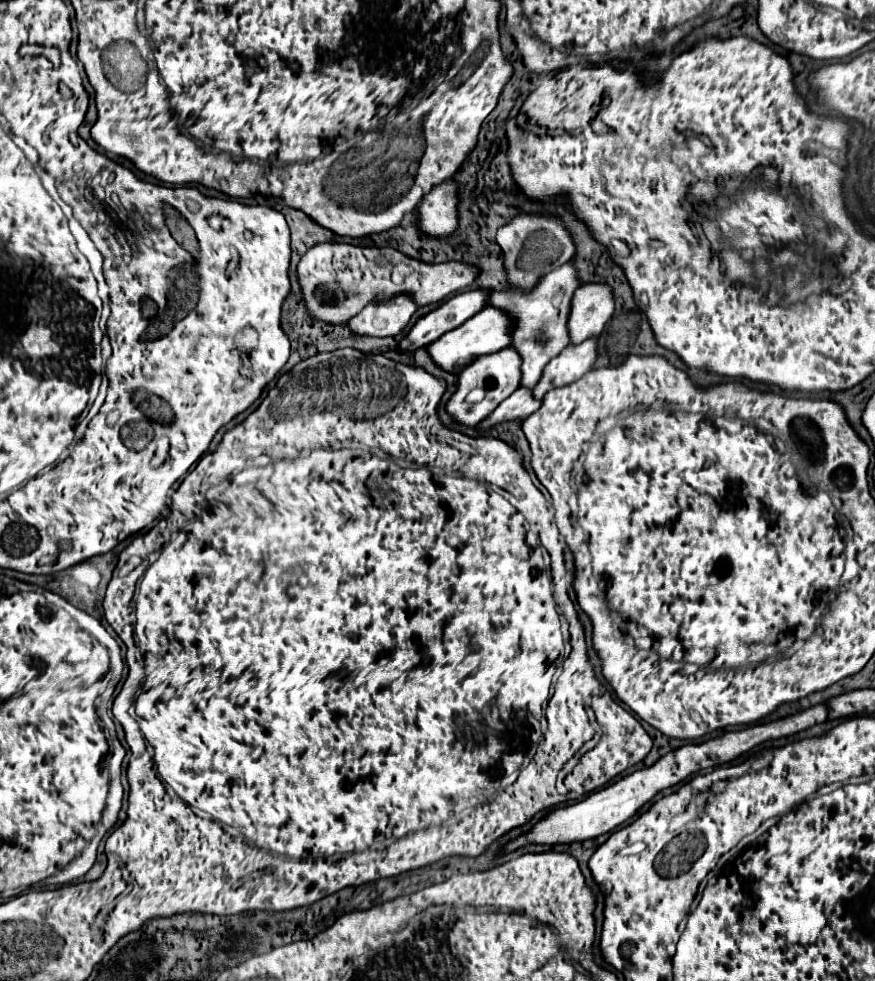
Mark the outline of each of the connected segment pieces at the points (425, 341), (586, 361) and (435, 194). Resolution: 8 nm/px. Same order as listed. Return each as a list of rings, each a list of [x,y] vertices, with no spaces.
[[[471,289],[453,295],[449,301],[423,315],[399,343],[399,347],[403,347],[403,351],[415,351],[437,341],[445,331],[459,327],[471,319],[471,315],[477,315],[483,307],[487,307],[487,295],[491,295],[491,289]]]
[[[591,337],[579,345],[569,345],[561,355],[551,359],[543,371],[541,381],[533,389],[535,399],[543,399],[551,387],[569,385],[571,381],[577,381],[589,373],[595,367],[595,359],[599,357],[597,339],[599,337]]]
[[[445,181],[429,191],[419,205],[419,227],[437,237],[449,235],[457,225],[457,187]]]

